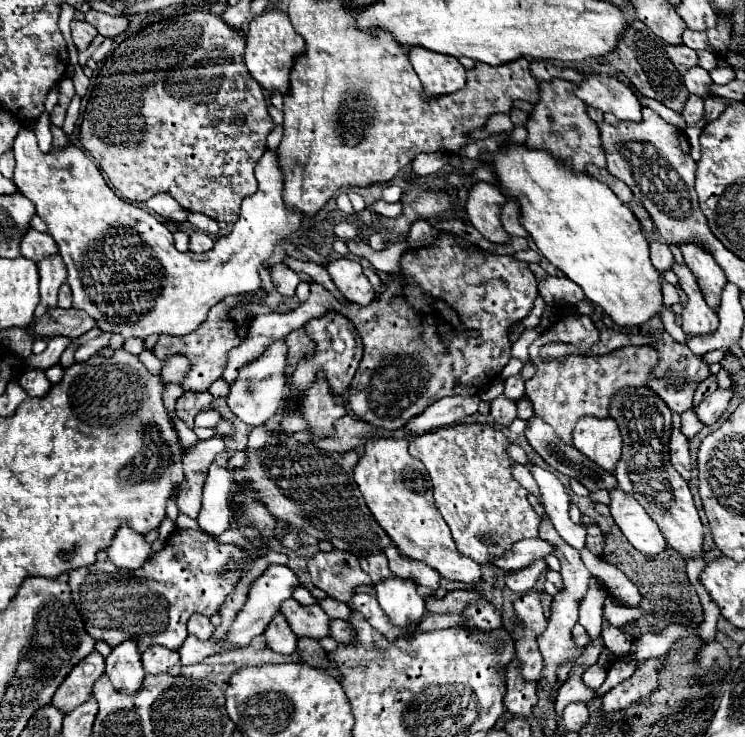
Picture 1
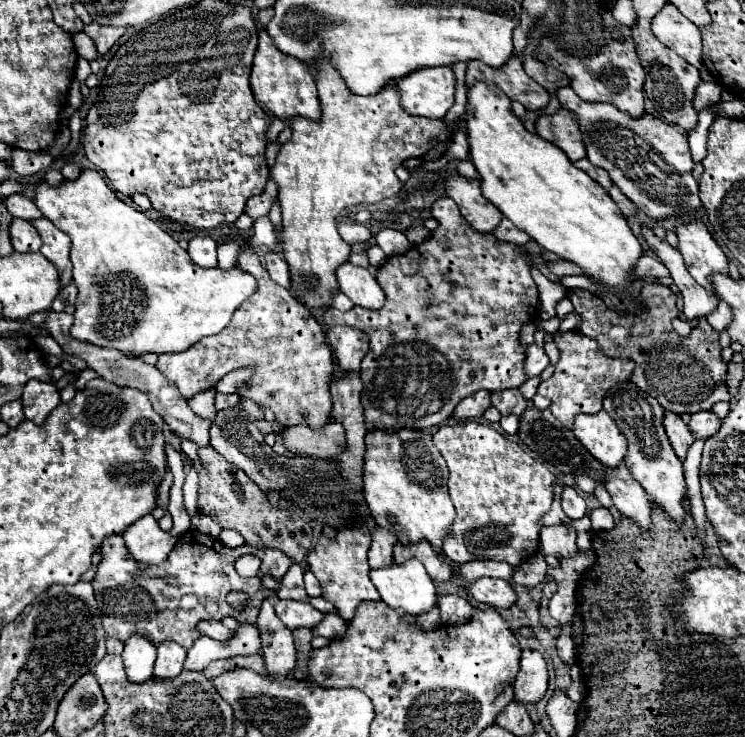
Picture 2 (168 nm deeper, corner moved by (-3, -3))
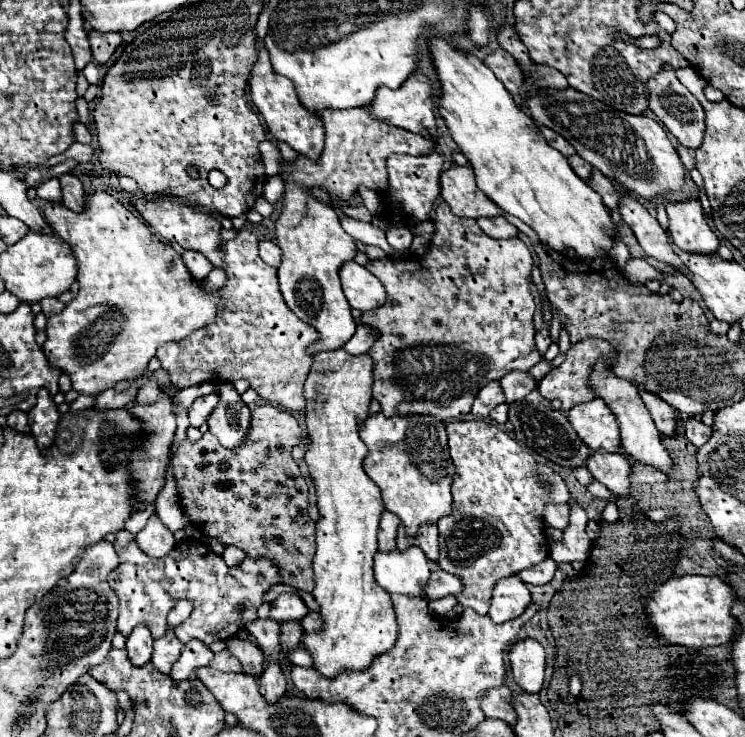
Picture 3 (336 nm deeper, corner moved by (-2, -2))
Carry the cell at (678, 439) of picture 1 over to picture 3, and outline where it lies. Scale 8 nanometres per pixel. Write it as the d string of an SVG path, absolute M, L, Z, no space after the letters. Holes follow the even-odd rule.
M639 386L639 394L641 394L643 404L649 408L649 412L653 416L653 422L659 428L659 432L667 434L667 436L673 436L675 434L675 426L677 426L677 422L675 422L675 414L677 412L667 402L657 398L653 392L645 390L643 386Z

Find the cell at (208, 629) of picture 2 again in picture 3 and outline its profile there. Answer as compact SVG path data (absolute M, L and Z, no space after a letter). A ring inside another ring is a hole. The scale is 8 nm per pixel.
M229 638L227 640L227 646L229 646L229 652L233 652L239 662L243 664L243 670L245 674L251 674L251 676L261 676L263 674L263 668L265 668L265 654L261 648L257 648L253 642L243 642L239 638Z

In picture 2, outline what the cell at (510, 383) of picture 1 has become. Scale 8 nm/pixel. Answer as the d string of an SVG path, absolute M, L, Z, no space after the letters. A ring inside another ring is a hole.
M530 345L526 351L526 377L528 379L538 377L546 365L548 365L548 357L546 357L544 349Z

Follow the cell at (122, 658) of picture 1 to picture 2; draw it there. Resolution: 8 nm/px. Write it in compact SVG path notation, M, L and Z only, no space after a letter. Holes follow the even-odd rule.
M132 635L132 639L124 643L122 659L126 667L126 677L132 683L144 683L152 677L152 667L156 661L156 647L146 637Z

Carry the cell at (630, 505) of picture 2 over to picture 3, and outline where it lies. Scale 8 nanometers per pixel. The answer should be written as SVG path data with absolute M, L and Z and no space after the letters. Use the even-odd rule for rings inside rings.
M597 450L597 452L591 452L591 456L587 458L587 468L591 470L593 478L605 484L613 494L625 496L629 492L631 466L625 456Z

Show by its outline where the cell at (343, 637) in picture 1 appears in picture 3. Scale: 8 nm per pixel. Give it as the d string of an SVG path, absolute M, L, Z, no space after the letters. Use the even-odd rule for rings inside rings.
M309 612L303 620L301 626L305 632L319 632L321 630L321 616L317 612Z

